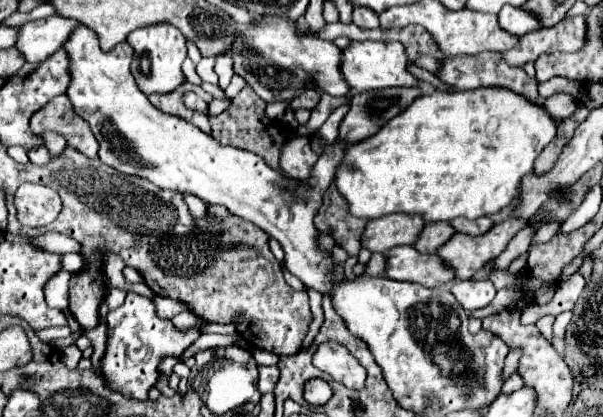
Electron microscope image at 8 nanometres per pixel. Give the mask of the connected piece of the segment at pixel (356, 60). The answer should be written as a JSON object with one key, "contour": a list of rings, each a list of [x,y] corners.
{"contour":[[[352,41],[342,51],[340,71],[354,91],[372,91],[386,87],[414,87],[418,79],[408,73],[408,61],[402,43],[382,43],[382,41]]]}

